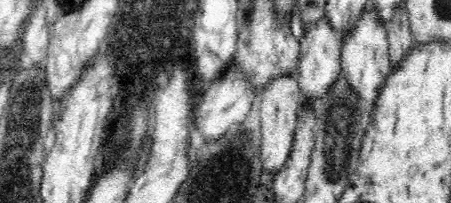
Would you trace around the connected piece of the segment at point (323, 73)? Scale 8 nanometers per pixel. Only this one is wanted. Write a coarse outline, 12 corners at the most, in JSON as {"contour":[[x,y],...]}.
{"contour":[[326,16],[304,30],[299,88],[317,103],[342,75],[343,32]]}

